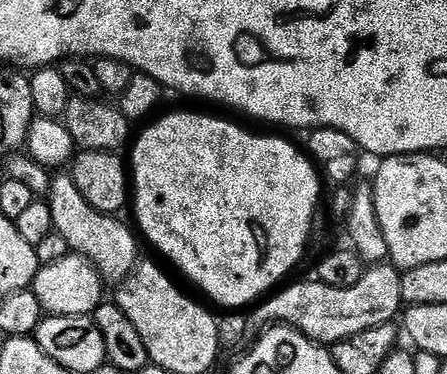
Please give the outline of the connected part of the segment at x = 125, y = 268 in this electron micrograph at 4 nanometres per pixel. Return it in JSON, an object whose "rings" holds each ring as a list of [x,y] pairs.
{"rings":[[[71,174],[53,176],[48,192],[48,204],[54,222],[53,230],[58,231],[60,237],[64,237],[64,241],[68,241],[71,252],[90,260],[98,268],[103,280],[121,281],[134,270],[140,259],[138,243],[134,240],[135,232],[133,230],[130,232],[121,223],[121,218],[92,209],[88,201],[84,200],[83,194],[76,188]]]}

